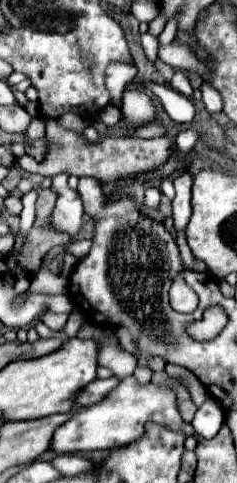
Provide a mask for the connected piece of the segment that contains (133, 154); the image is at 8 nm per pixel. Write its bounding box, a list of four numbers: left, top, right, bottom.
[16,120,172,182]

